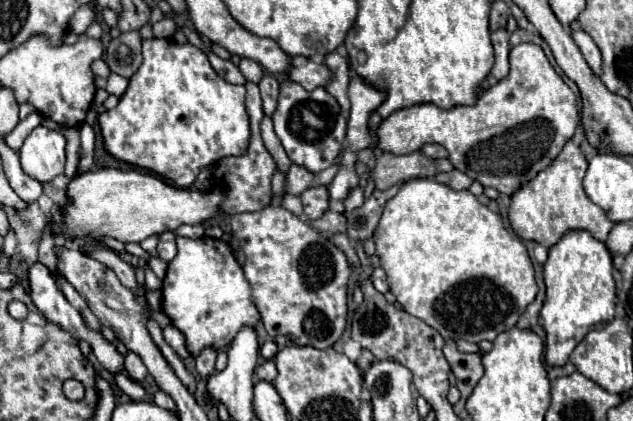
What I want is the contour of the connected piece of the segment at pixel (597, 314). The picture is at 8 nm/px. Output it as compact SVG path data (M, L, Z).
M570 230L554 244L544 264L546 300L540 312L546 332L546 364L564 366L576 344L594 328L614 320L616 286L608 248L586 230Z

